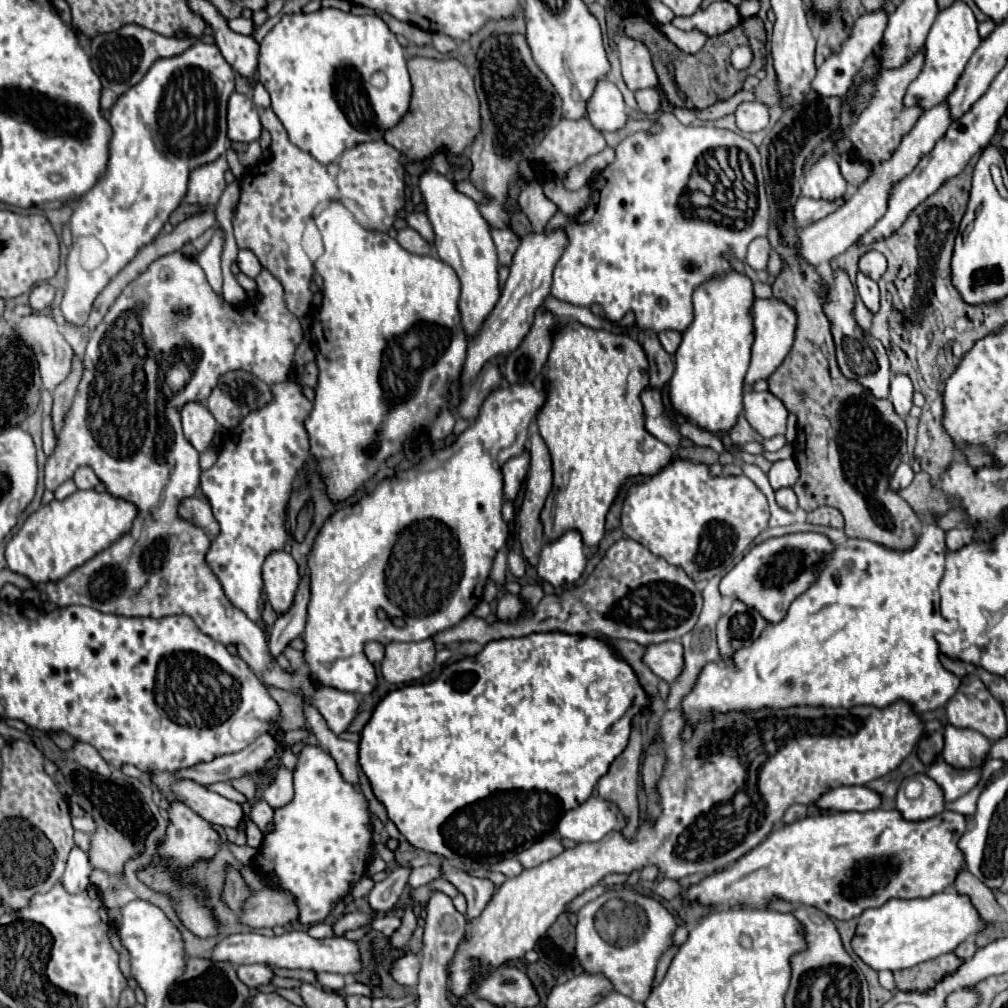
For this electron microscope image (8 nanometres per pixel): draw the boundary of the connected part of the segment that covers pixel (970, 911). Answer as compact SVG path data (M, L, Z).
M946 890L920 900L888 900L888 904L882 904L880 908L864 910L858 918L852 950L872 970L894 972L948 954L966 938L976 936L976 932L982 928L984 924L970 904L968 896Z

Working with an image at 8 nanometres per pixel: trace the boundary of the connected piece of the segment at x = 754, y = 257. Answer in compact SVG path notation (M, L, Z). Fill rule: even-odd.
M754 238L748 246L746 264L754 270L764 270L768 264L768 254L770 254L770 242L766 238Z

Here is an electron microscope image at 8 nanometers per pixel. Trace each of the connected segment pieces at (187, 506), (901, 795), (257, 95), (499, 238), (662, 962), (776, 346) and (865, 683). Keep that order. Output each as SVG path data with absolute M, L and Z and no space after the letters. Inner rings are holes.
M194 496L194 498L184 500L182 506L180 506L180 514L182 514L186 520L190 520L190 522L202 526L208 534L216 534L216 532L218 532L218 524L216 524L214 518L212 518L210 504L208 504L208 500L202 498L202 496L200 496L200 498Z
M916 774L912 778L906 778L902 782L900 790L898 790L898 796L896 796L896 810L910 822L920 822L920 820L934 818L944 810L942 790L934 780L930 780L924 774ZM912 780L922 784L922 794L918 798L914 798L914 800L906 798L906 792L904 792L908 782L912 782Z
M256 82L256 84L254 84L252 100L254 100L254 104L256 104L258 108L268 108L268 106L270 106L270 96L268 96L266 88L264 88L260 82Z
M492 228L492 238L494 238L496 250L498 250L498 260L500 260L500 264L510 264L516 248L518 248L518 244L520 244L518 236L516 236L510 228L504 228L504 230L494 230L494 228Z
M670 946L668 950L662 955L662 957L659 959L655 977L652 983L652 986L657 986L664 978L669 965L671 964L672 959L676 955L676 952L678 952L679 948L675 946Z
M776 298L754 300L750 314L752 314L752 324L754 324L754 342L752 342L752 360L746 372L746 388L754 384L756 380L768 378L782 364L796 336L796 310L784 300L776 300Z
M928 526L922 536L918 538L918 544L908 550L908 552L896 552L890 550L886 546L874 544L870 540L846 540L846 544L836 546L828 556L824 556L822 562L822 570L818 572L814 584L800 594L792 606L788 608L786 616L782 622L778 624L768 624L764 628L764 632L760 634L758 640L754 640L748 648L738 648L732 658L722 662L712 662L706 664L700 672L700 676L696 678L696 688L692 688L692 692L688 692L688 696L684 696L684 700L680 702L680 712L686 720L686 726L680 734L682 740L690 740L692 732L696 728L696 724L702 724L704 720L712 718L714 714L724 714L730 710L742 710L742 712L750 712L750 710L760 710L760 708L790 708L790 706L808 706L808 708L854 708L854 706L876 706L876 708L886 708L898 700L904 700L912 706L912 710L916 714L922 712L930 712L936 710L940 706L944 706L954 694L956 688L960 686L960 678L954 676L952 672L948 672L942 664L940 664L940 650L938 650L938 642L936 642L936 632L954 632L956 624L948 622L942 618L940 614L940 594L938 594L938 584L942 580L944 574L944 556L946 556L946 544L944 544L944 530L940 526Z

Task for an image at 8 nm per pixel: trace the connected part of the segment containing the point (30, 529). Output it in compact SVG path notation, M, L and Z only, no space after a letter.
M76 490L66 500L52 500L38 512L28 516L24 526L6 546L8 570L26 576L34 584L62 580L68 572L88 562L92 556L108 548L124 532L130 530L136 516L134 504L114 498L108 492Z

